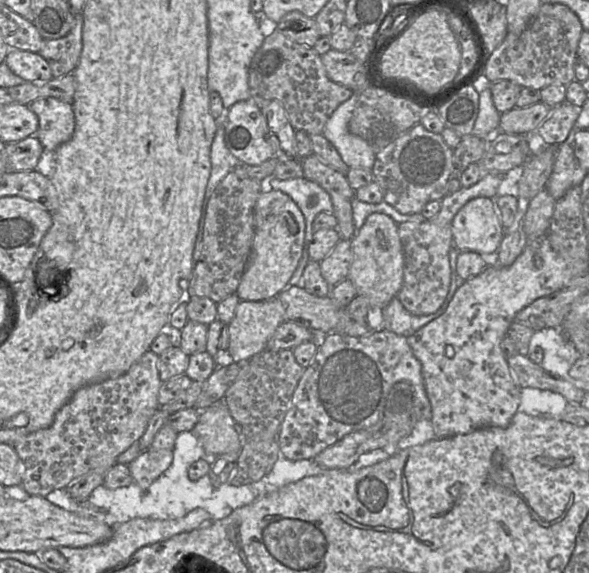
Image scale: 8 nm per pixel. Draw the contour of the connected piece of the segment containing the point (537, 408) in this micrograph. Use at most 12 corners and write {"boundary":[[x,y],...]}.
{"boundary":[[520,389],[519,410],[560,418],[569,401],[560,393]]}

